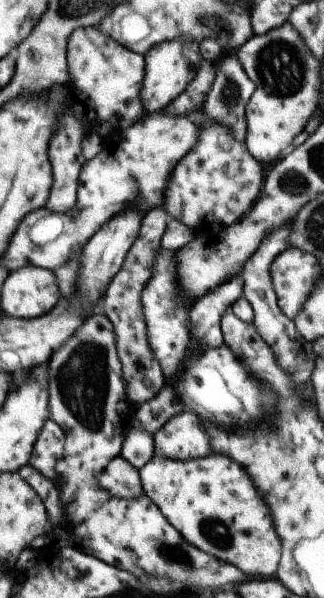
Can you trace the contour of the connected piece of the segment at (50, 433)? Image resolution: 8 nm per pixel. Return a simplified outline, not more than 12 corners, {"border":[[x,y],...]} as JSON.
{"border":[[50,419],[38,432],[28,466],[55,489],[64,434]]}

